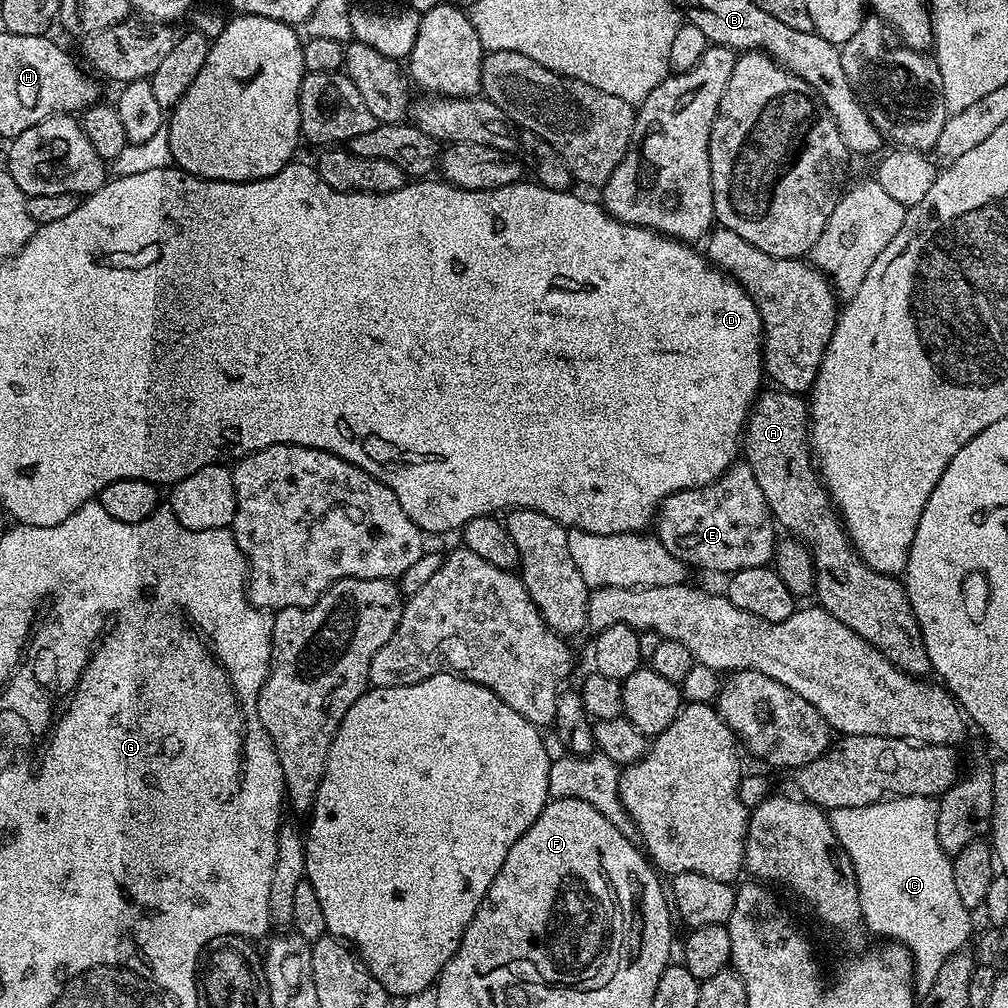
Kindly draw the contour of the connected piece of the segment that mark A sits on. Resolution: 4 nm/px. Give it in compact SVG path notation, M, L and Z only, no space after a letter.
M783 390L761 391L752 410L748 414L748 422L744 425L742 437L742 456L754 470L754 478L758 478L758 486L762 486L762 494L766 494L766 502L772 511L772 519L781 529L784 528L799 543L808 549L812 556L814 573L814 596L817 596L819 607L824 608L831 616L838 618L854 634L866 638L866 642L874 645L881 654L896 668L901 668L906 675L924 678L932 672L932 663L926 654L926 646L922 642L922 630L918 626L918 618L914 618L914 610L908 601L908 591L896 576L887 576L870 566L858 555L844 529L844 522L832 497L820 479L819 471L809 444L810 436L810 404L807 399L797 393Z

